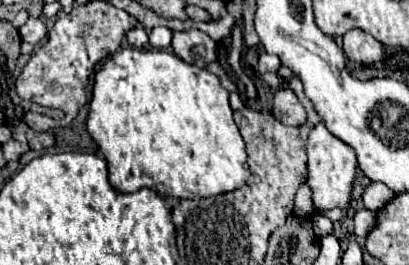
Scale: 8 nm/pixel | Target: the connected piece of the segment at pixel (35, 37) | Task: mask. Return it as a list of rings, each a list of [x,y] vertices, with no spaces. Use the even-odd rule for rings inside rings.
[[[29,17],[27,23],[19,29],[19,33],[21,33],[23,41],[27,41],[31,45],[39,45],[47,35],[47,27],[39,17]]]

